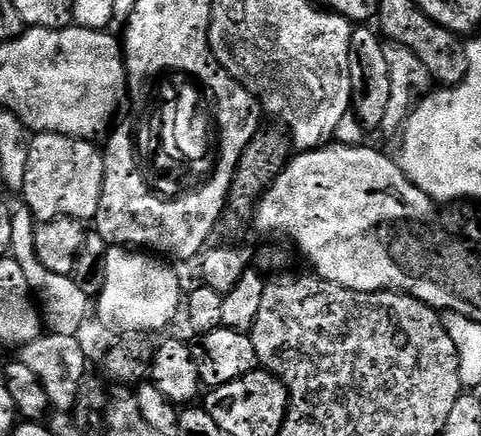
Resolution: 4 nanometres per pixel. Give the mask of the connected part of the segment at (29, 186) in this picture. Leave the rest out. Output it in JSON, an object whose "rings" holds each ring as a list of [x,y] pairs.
{"rings":[[[34,133],[31,139],[21,194],[34,219],[38,223],[56,218],[74,218],[84,223],[96,219],[99,196],[103,196],[102,151],[94,143],[62,134]]]}

